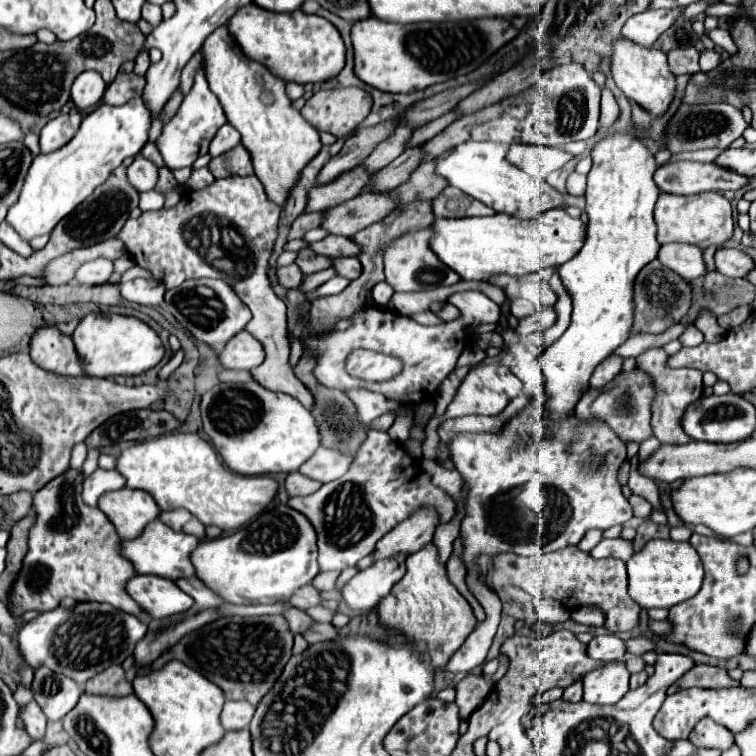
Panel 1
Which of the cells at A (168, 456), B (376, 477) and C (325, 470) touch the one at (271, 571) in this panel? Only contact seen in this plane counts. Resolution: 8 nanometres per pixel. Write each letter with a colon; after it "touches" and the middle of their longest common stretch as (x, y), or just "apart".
A: touches (246, 522)
B: touches (312, 528)
C: apart

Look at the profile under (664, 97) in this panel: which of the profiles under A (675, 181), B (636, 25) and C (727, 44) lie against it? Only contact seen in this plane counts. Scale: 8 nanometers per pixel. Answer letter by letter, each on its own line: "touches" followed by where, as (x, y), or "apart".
A: apart
B: touches (634, 42)
C: apart

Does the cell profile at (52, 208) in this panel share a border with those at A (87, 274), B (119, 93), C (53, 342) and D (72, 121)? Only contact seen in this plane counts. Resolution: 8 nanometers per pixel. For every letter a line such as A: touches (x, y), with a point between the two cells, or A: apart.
A: apart
B: touches (121, 104)
C: apart
D: touches (66, 143)

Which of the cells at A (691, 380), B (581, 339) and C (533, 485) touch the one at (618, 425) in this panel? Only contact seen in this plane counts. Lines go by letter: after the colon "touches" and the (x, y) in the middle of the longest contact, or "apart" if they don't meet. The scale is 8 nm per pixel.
A: touches (652, 397)
B: touches (578, 401)
C: touches (605, 423)

